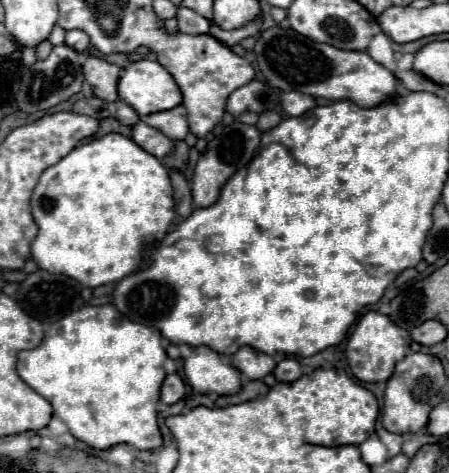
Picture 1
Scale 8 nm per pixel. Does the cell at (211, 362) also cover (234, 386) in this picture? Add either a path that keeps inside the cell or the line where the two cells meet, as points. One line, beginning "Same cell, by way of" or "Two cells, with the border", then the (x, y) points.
Same cell, by way of (225, 372)

